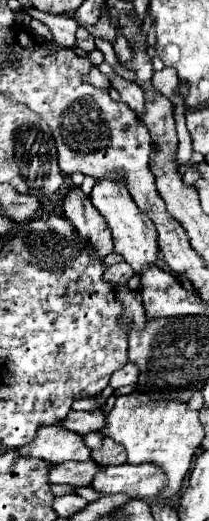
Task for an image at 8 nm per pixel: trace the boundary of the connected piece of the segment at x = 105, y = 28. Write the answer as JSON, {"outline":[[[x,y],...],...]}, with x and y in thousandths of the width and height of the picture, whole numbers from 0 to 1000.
{"outline":[[[478,33],[478,40],[440,52],[411,52],[450,71],[488,71],[507,79],[545,79],[545,48],[526,48],[526,40],[507,40],[507,33]]]}

